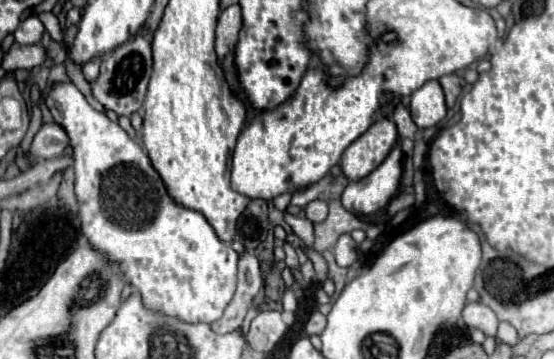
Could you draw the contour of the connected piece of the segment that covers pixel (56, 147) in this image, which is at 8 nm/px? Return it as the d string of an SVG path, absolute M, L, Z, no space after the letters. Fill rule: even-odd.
M51 121L51 123L45 123L39 129L39 133L33 137L33 143L31 143L29 151L25 153L25 157L27 159L37 159L37 157L53 159L63 153L67 143L69 143L67 133L57 123Z

